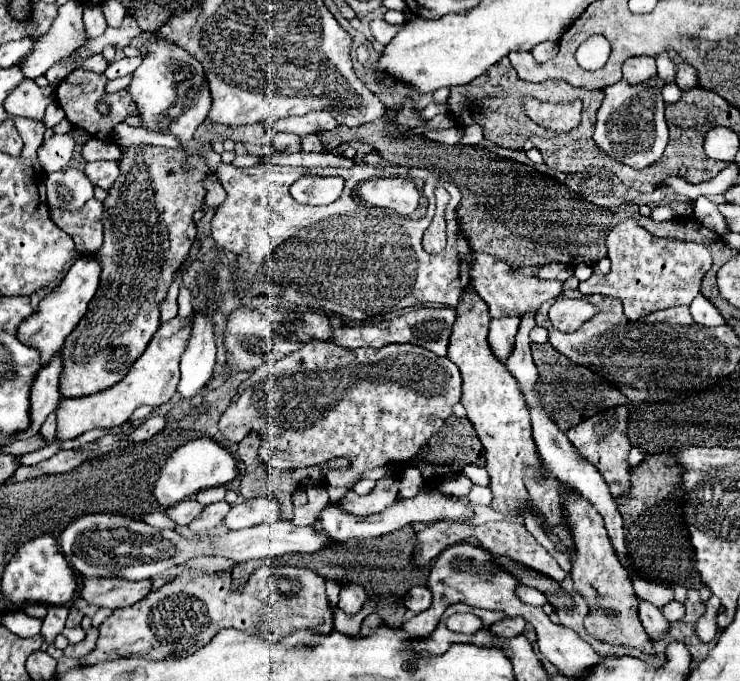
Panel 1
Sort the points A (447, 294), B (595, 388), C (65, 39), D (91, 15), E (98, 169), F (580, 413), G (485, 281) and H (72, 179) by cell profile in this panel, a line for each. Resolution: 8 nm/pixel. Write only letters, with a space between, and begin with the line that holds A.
A
B F
C
D
E
G
H

